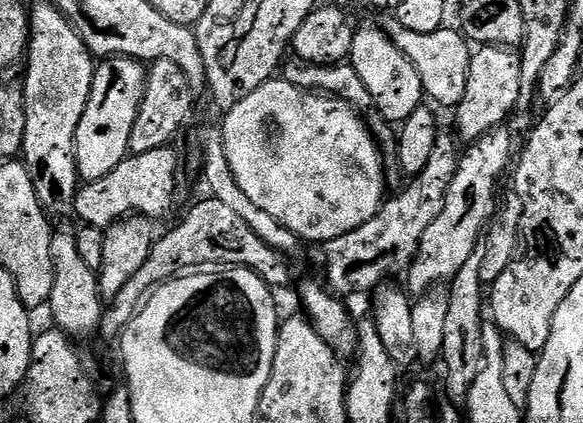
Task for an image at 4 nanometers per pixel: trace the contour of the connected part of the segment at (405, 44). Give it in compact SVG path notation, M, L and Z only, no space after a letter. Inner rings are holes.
M393 16L383 18L386 19L380 22L381 29L385 30L392 44L396 44L396 48L400 48L400 52L404 52L408 60L412 60L416 72L420 72L425 97L435 107L457 108L460 100L464 100L464 88L468 88L468 64L472 46L466 35L457 29L450 30L451 28L443 28L436 32L411 32L410 29L404 28L404 24L400 24L398 18Z

